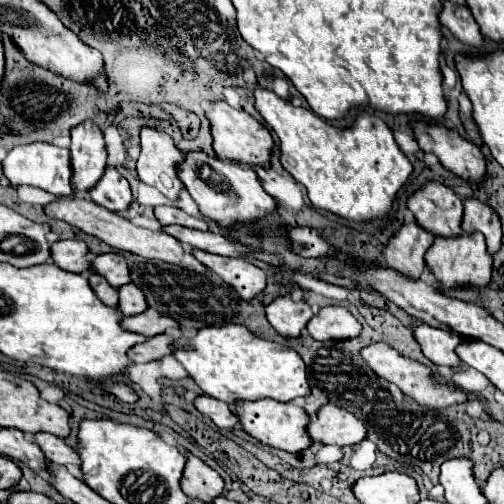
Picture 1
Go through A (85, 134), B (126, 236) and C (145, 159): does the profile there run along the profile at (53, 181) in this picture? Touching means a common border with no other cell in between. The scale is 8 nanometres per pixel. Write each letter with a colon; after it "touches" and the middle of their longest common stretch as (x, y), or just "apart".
A: touches (71, 171)
B: touches (65, 197)
C: apart

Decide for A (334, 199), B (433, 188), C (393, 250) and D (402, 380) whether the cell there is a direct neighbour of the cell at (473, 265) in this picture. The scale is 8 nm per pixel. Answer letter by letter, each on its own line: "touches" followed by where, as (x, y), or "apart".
A: apart
B: touches (449, 237)
C: touches (427, 251)
D: apart

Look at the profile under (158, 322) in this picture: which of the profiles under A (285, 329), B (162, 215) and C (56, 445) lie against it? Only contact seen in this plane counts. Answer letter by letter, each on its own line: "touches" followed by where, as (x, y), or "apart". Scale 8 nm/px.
A: apart
B: apart
C: apart

